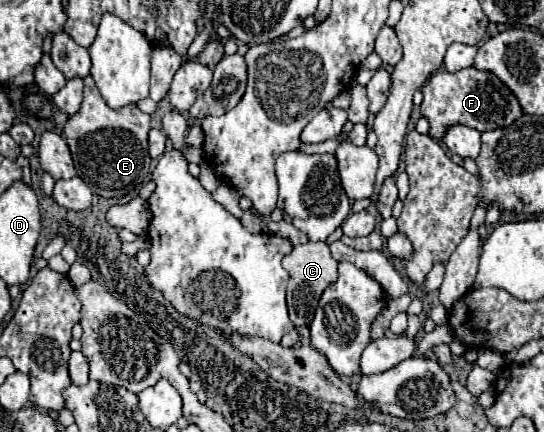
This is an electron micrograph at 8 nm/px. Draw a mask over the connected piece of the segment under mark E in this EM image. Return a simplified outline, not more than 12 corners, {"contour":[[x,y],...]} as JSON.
{"contour":[[92,76],[64,136],[102,198],[150,180],[150,116],[112,110]]}

